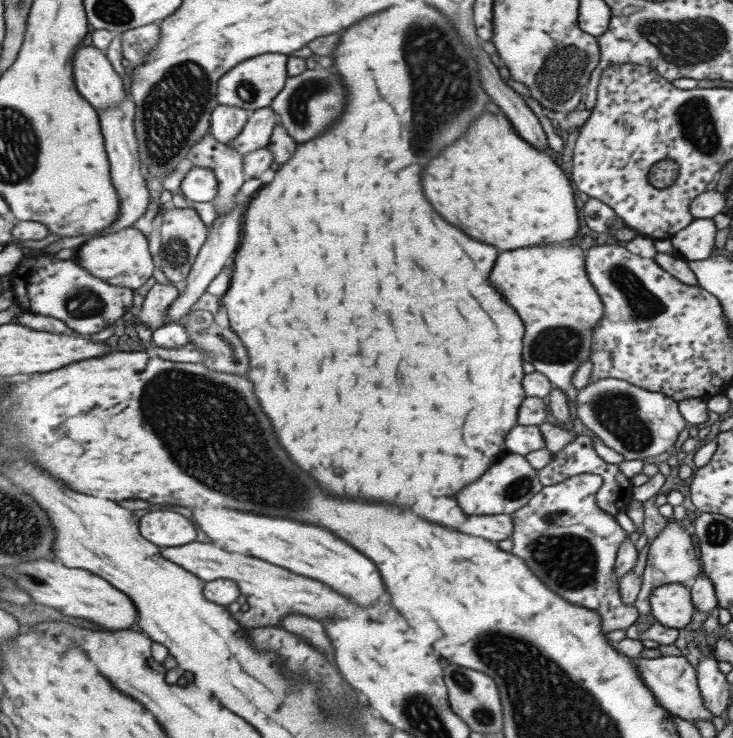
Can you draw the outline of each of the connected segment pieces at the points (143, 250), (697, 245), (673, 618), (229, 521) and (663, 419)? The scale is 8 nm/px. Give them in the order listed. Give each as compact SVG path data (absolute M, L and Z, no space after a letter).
M129 227L105 236L92 236L81 244L81 252L79 248L75 250L73 260L77 260L77 264L81 264L81 269L85 269L89 275L107 284L133 290L138 289L154 273L153 260L147 248L145 236Z
M707 218L693 219L669 239L673 252L687 261L705 260L713 256L716 228Z
M677 583L662 584L654 588L648 601L653 618L667 628L683 628L694 609L689 589Z
M193 510L193 522L201 528L212 542L220 544L233 544L233 540L241 542L241 553L253 558L264 560L281 568L286 568L295 574L307 576L307 578L317 579L321 584L325 584L331 590L339 592L341 596L348 598L357 606L369 606L373 604L383 594L383 582L379 578L379 572L371 560L367 560L363 554L353 550L349 544L333 536L331 532L319 528L319 526L307 526L299 524L293 520L283 520L283 518L267 518L267 516L257 516L257 514L245 514L237 510Z
M615 378L596 379L577 390L577 406L572 408L573 418L578 426L586 426L607 448L614 450L626 460L643 460L659 456L672 450L677 434L687 426L678 411L678 401L660 392L649 392Z

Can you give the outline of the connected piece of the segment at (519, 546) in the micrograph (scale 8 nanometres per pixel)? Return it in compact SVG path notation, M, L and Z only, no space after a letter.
M576 474L559 484L543 486L540 492L533 495L515 512L508 514L512 517L513 528L511 552L524 560L525 566L557 596L564 598L571 604L588 608L600 616L602 632L623 630L635 622L638 612L632 604L621 602L617 578L613 574L616 549L626 540L627 533L617 525L615 517L603 512L595 506L595 493L601 487L602 478L596 474Z

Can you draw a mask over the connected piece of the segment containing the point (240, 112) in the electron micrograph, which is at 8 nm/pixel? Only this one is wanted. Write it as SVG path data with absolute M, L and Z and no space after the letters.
M218 104L210 112L208 132L215 140L227 144L238 136L246 120L246 110Z

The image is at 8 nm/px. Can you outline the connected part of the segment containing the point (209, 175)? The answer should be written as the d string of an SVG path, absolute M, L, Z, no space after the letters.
M191 167L180 182L180 194L189 204L213 201L218 190L213 171L205 167Z

